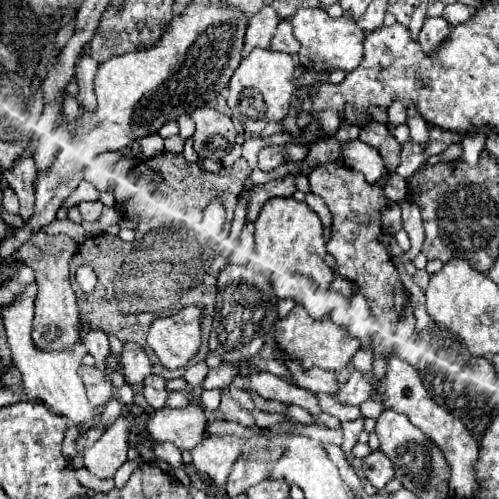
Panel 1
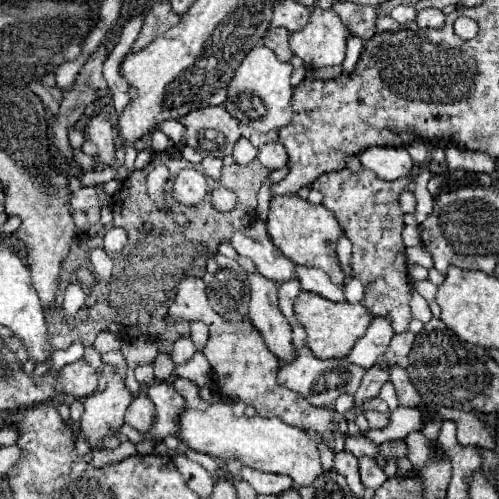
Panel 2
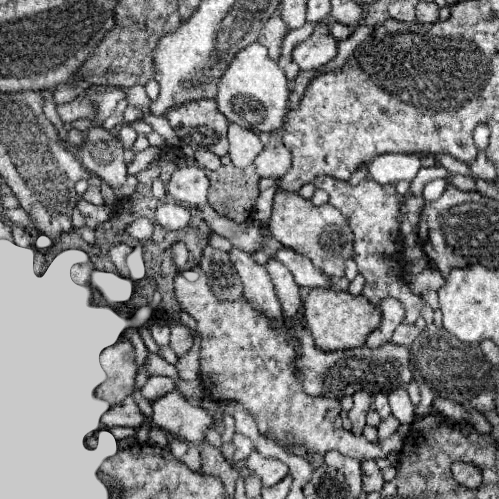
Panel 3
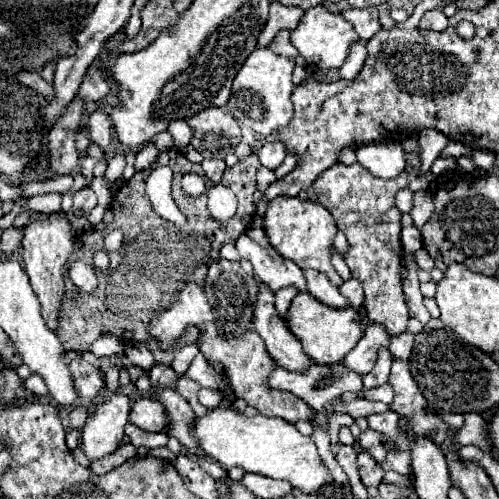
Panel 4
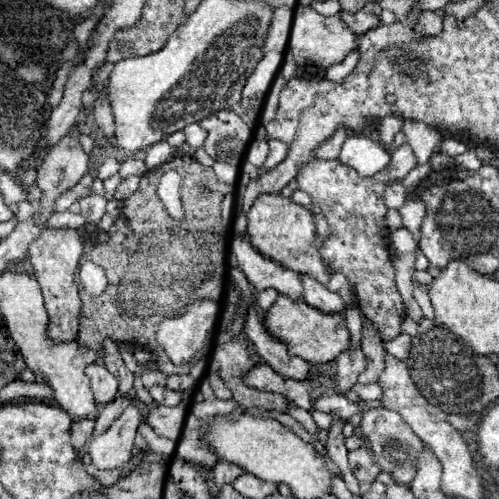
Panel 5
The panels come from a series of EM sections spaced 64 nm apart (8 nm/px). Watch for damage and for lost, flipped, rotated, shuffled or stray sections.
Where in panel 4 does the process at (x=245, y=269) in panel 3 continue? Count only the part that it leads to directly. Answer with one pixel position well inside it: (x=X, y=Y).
(x=269, y=324)

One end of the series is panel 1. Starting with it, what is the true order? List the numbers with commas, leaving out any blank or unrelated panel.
1, 5, 4, 2, 3

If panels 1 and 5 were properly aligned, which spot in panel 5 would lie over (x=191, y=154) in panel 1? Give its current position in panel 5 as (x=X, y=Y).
(x=206, y=160)

